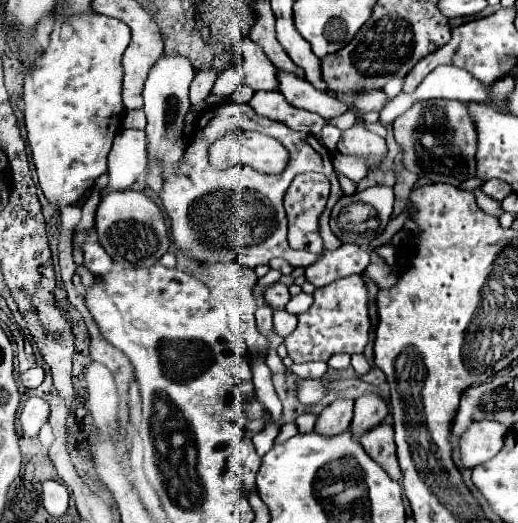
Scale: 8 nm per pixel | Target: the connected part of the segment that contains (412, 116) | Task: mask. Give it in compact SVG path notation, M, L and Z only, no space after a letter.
M423 100L393 120L393 134L403 152L403 164L409 172L431 182L445 182L459 188L463 180L475 174L477 132L473 120L459 100Z

